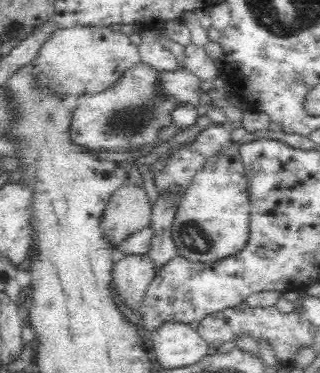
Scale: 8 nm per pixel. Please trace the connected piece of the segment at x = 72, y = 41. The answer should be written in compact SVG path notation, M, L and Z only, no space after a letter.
M73 25L67 28L59 28L44 43L39 50L38 56L34 59L42 70L42 81L46 85L54 85L58 93L62 95L83 95L83 93L99 93L108 86L113 85L125 69L140 61L138 46L131 43L129 36L119 31L112 31L109 26L103 25Z

